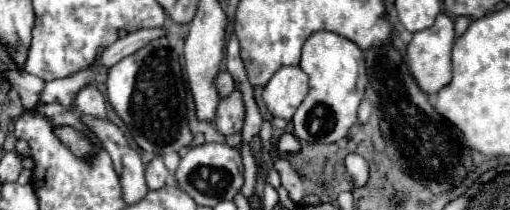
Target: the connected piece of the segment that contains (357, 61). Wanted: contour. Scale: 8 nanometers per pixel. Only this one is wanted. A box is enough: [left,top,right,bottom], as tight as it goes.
[292,32,368,144]

